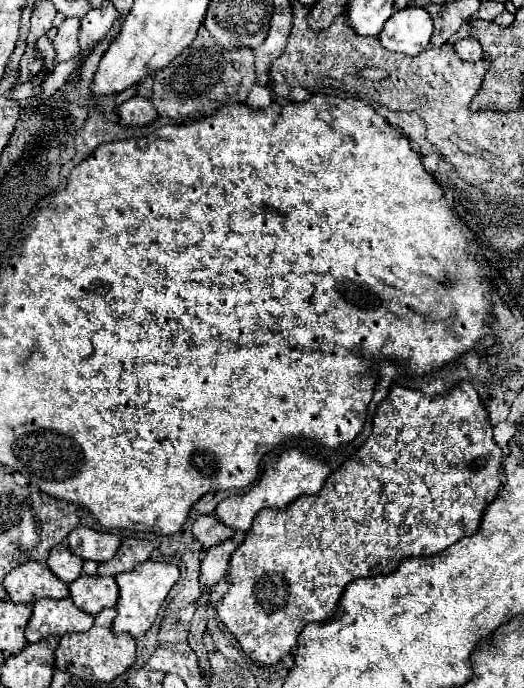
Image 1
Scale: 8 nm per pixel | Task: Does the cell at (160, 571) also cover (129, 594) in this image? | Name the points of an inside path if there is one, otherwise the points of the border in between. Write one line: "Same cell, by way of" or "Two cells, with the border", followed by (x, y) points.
Same cell, by way of (144, 587)

